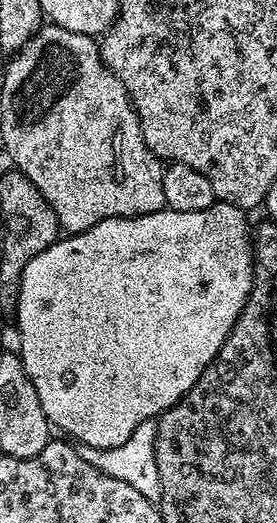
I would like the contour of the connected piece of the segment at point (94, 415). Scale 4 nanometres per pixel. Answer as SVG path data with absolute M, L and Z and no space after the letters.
M217 201L203 211L175 211L168 207L157 213L148 213L138 217L112 217L95 223L82 233L65 235L58 239L47 251L39 251L31 263L23 271L23 279L17 296L17 337L21 340L19 356L25 374L31 379L39 401L43 403L43 411L47 415L50 426L62 429L65 434L81 445L90 445L96 449L119 447L131 439L135 427L139 423L151 421L161 416L165 410L185 394L203 375L207 363L215 359L219 347L227 339L231 327L239 319L243 307L249 298L253 286L253 266L255 264L255 245L251 240L251 225L246 210L229 205L225 201Z

